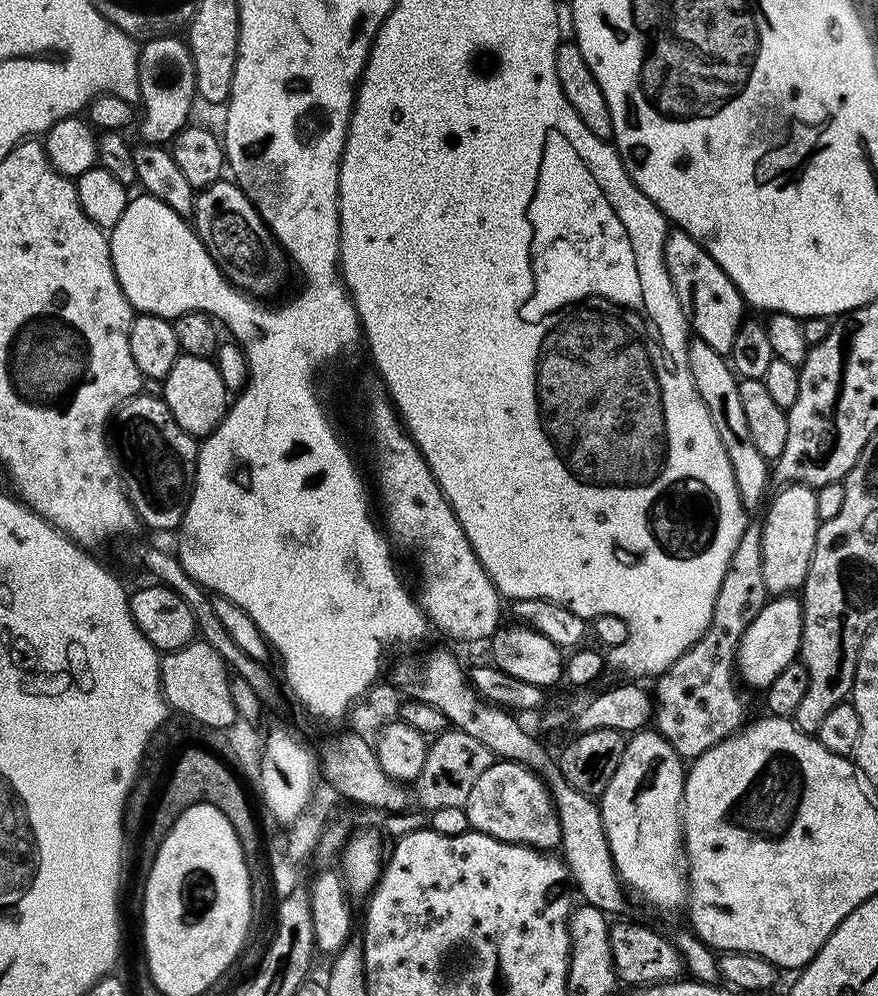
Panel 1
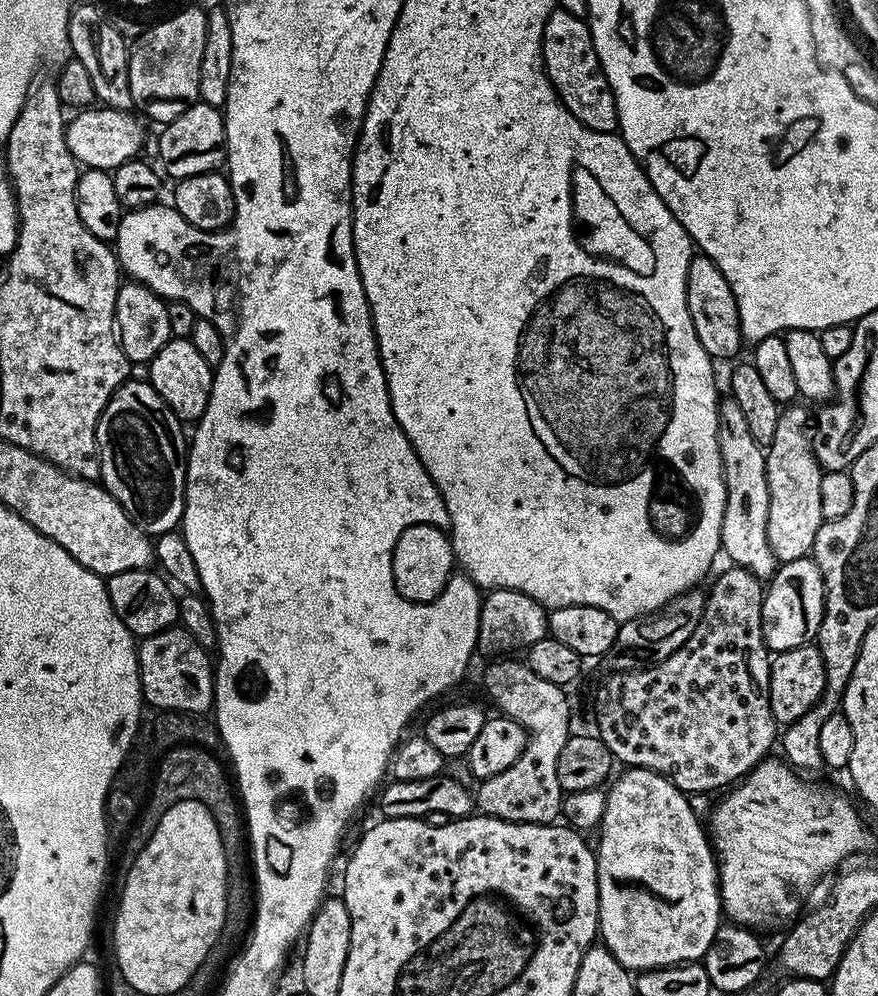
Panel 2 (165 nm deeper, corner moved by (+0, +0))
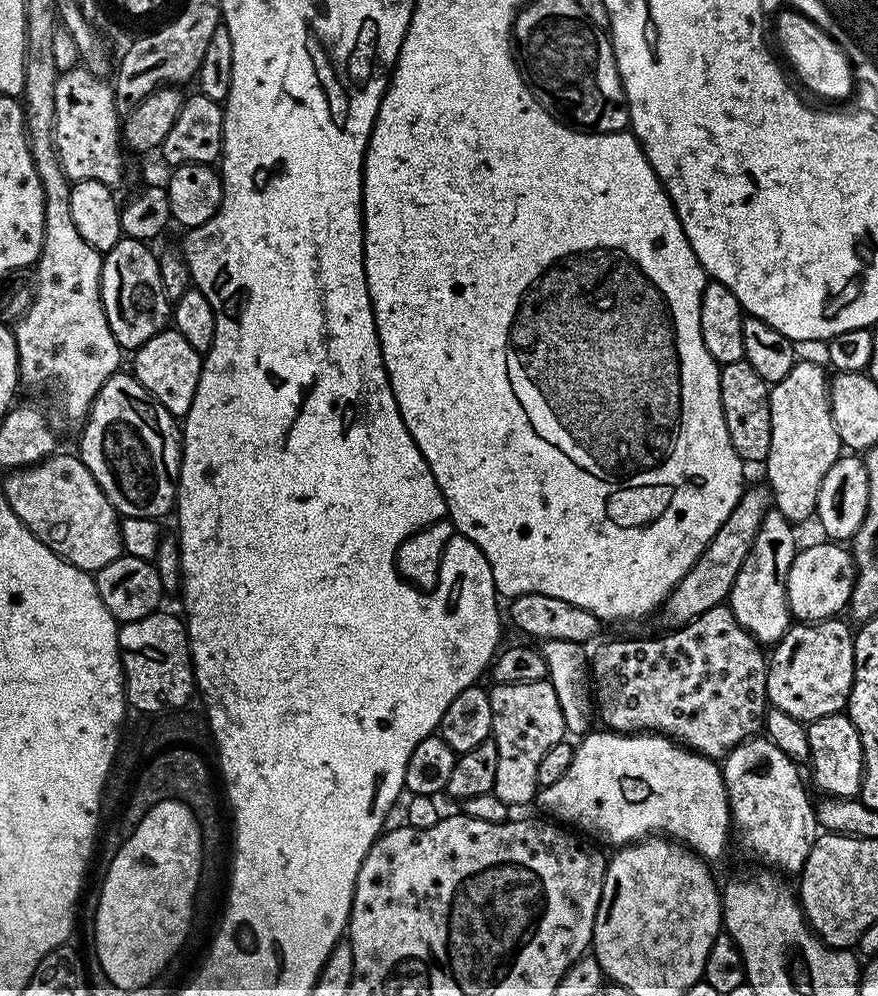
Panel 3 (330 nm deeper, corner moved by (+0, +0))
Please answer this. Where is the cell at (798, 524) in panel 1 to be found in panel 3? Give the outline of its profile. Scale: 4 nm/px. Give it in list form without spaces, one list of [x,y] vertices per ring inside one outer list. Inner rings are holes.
[[[797,359],[795,366],[770,388],[770,454],[766,461],[768,479],[775,511],[788,520],[812,520],[816,511],[818,490],[826,470],[842,455],[838,430],[832,421],[828,397],[829,373],[824,373],[823,363]]]

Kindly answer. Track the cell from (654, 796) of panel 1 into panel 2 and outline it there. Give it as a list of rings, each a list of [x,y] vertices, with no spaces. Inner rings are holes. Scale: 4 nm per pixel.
[[[628,768],[624,770],[624,773],[620,777],[617,775],[615,779],[611,781],[612,789],[607,789],[604,798],[604,819],[602,821],[602,827],[599,829],[600,832],[600,848],[595,849],[596,854],[596,881],[598,882],[598,906],[600,907],[600,922],[598,925],[598,936],[602,941],[603,946],[608,948],[610,954],[617,959],[617,962],[621,964],[623,968],[631,970],[633,973],[639,974],[641,972],[648,972],[652,968],[669,968],[671,964],[691,964],[693,962],[703,961],[706,950],[710,946],[710,942],[714,942],[714,934],[720,928],[722,923],[722,905],[720,903],[720,877],[718,875],[718,860],[714,855],[713,845],[710,843],[709,837],[706,835],[706,828],[700,825],[700,820],[696,817],[696,812],[692,809],[692,804],[687,795],[681,792],[680,789],[670,783],[662,774],[658,774],[654,770],[649,768]]]

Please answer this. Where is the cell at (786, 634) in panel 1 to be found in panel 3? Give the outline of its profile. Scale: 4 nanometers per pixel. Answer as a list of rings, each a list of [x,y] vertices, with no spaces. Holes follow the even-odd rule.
[[[823,542],[812,544],[809,548],[801,547],[796,553],[794,562],[790,566],[790,574],[786,578],[786,598],[788,611],[797,621],[815,622],[817,620],[830,620],[841,615],[840,612],[849,607],[852,602],[852,591],[856,585],[856,559],[851,551],[840,542]]]

